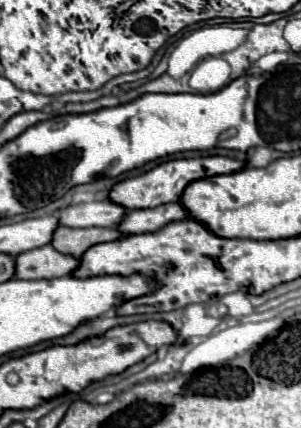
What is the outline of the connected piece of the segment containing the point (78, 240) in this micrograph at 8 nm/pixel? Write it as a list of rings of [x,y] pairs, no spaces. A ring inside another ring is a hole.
[[[56,227],[50,245],[62,255],[80,257],[88,247],[92,247],[96,243],[104,243],[104,241],[114,241],[114,239],[120,239],[120,237],[122,237],[122,233],[118,229]]]

